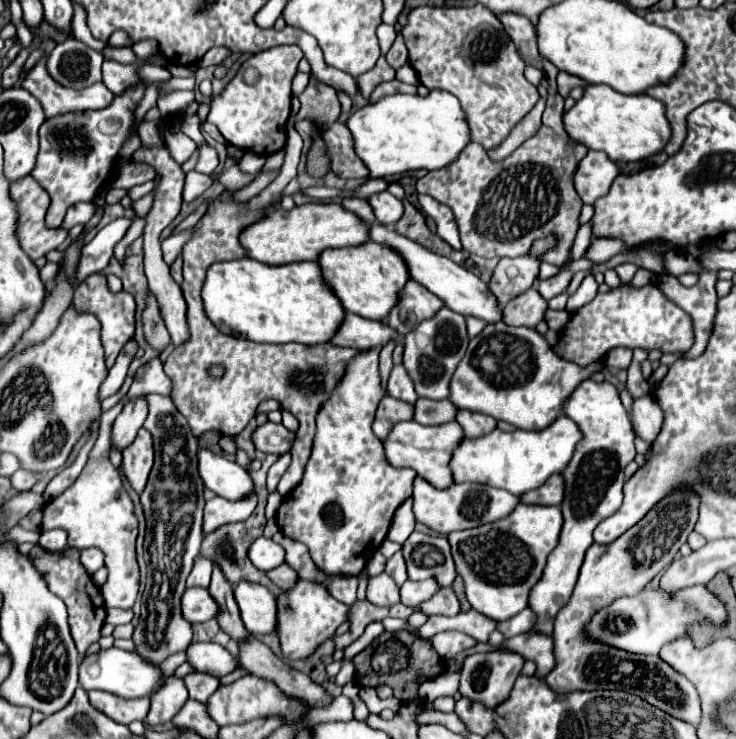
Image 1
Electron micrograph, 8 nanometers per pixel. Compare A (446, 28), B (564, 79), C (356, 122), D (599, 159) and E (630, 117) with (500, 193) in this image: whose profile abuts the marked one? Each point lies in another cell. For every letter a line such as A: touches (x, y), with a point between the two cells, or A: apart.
A: touches (510, 40)
B: touches (556, 86)
C: touches (453, 161)
D: touches (573, 179)
E: touches (569, 135)

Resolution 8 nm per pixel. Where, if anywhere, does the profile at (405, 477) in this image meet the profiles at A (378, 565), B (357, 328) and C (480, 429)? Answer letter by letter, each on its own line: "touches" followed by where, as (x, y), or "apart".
A: touches (370, 558)
B: touches (370, 348)
C: apart

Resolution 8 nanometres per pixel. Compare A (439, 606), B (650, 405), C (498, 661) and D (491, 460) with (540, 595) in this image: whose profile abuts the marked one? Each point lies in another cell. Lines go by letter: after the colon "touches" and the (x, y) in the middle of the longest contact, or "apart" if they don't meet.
A: apart
B: touches (632, 426)
C: apart
D: touches (577, 443)

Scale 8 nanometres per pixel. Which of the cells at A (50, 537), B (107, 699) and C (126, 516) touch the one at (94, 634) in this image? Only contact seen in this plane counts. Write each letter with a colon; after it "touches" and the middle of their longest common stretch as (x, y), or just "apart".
A: touches (51, 551)
B: apart
C: touches (102, 598)

